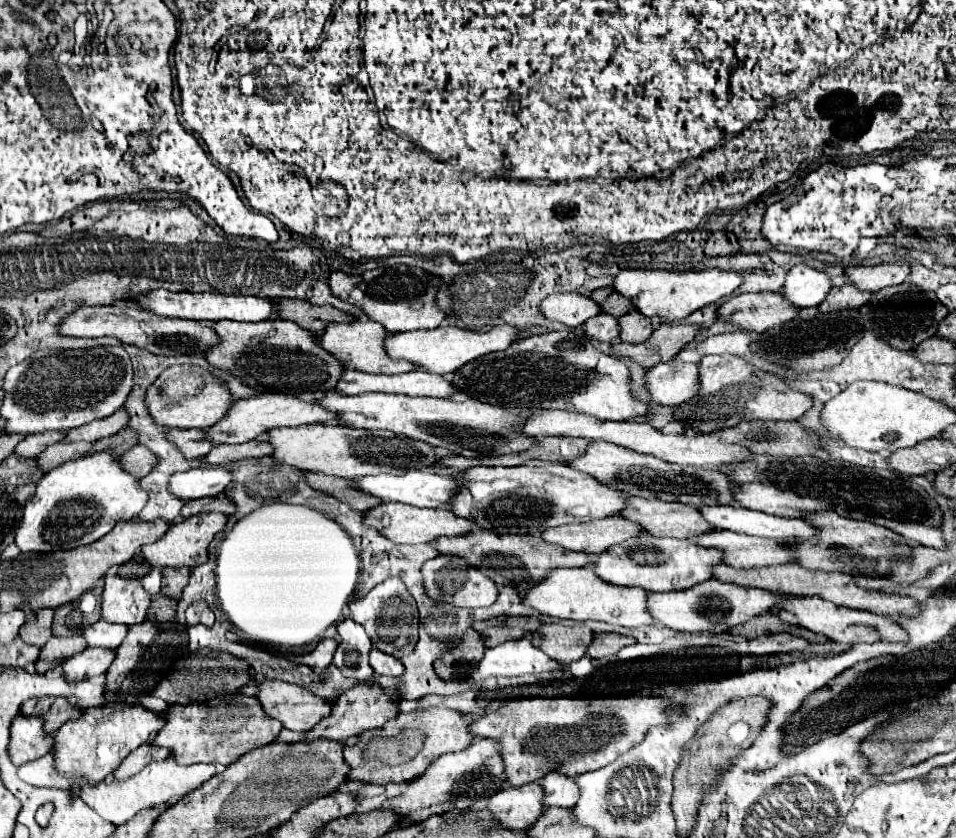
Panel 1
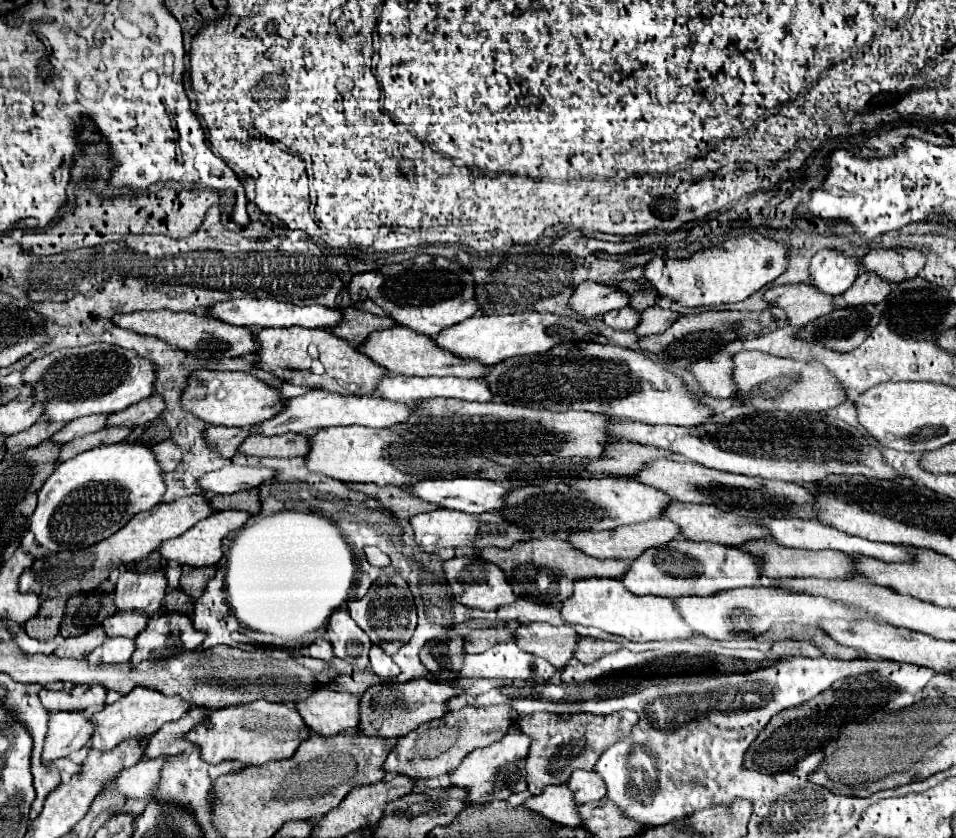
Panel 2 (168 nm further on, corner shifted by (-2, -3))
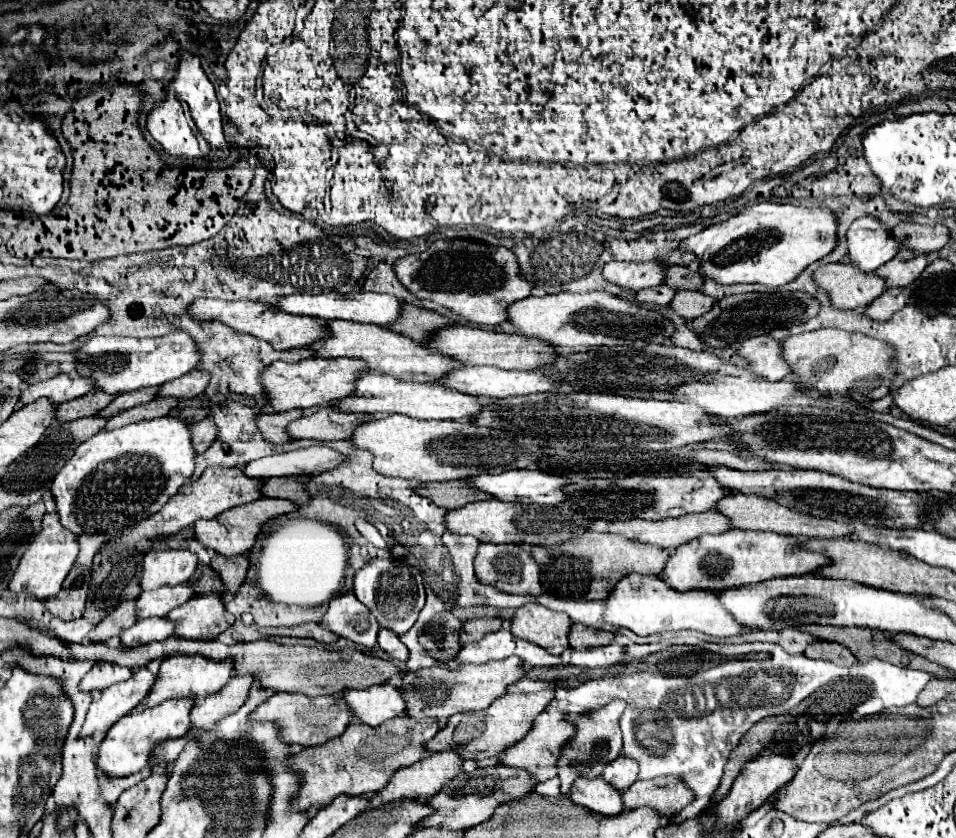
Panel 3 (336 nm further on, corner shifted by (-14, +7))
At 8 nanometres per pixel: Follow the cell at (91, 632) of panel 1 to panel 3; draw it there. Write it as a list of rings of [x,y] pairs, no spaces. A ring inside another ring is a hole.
[[[184,582],[176,586],[160,586],[156,590],[144,590],[138,596],[138,618],[150,618],[150,616],[166,616],[172,608],[182,606],[194,596],[194,588]]]

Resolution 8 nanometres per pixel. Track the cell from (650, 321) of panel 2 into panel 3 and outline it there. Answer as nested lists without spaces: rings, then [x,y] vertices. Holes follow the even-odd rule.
[[[678,290],[674,300],[670,302],[670,308],[674,312],[678,312],[680,316],[692,320],[692,318],[698,318],[702,314],[706,314],[712,306],[714,306],[716,298],[712,296],[706,296],[702,292],[692,292],[692,290]]]

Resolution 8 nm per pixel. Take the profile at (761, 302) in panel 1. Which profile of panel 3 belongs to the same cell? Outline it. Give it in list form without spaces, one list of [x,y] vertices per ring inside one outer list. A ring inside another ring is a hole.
[[[848,260],[820,266],[814,280],[830,294],[834,306],[842,310],[866,308],[888,288],[884,278],[878,278],[876,272],[856,270],[856,266],[852,266]]]

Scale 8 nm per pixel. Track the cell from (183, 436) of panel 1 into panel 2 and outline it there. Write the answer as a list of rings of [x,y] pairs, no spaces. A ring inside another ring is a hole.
[[[210,426],[204,430],[204,440],[210,448],[214,448],[220,456],[232,458],[242,444],[242,440],[248,436],[248,430],[242,428],[226,428],[226,426]]]

